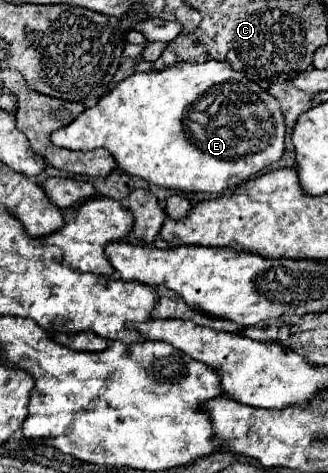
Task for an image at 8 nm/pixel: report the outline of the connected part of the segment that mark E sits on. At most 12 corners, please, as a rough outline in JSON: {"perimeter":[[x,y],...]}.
{"perimeter":[[229,64],[119,82],[69,150],[221,194],[285,150],[279,102]]}

